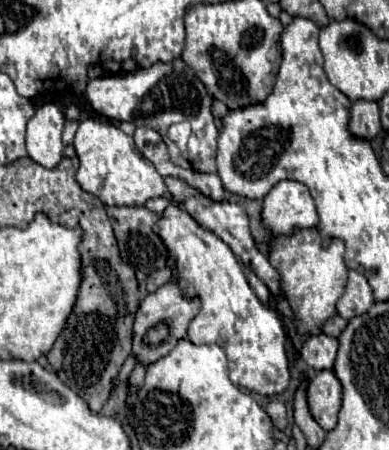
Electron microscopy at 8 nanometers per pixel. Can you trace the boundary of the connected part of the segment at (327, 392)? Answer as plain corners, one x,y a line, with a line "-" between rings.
331,369
319,371
309,381
307,401
309,401
309,409
311,409
311,415
315,417
315,421
325,431
331,431
337,423
337,415
339,415
339,409
343,403
343,385

